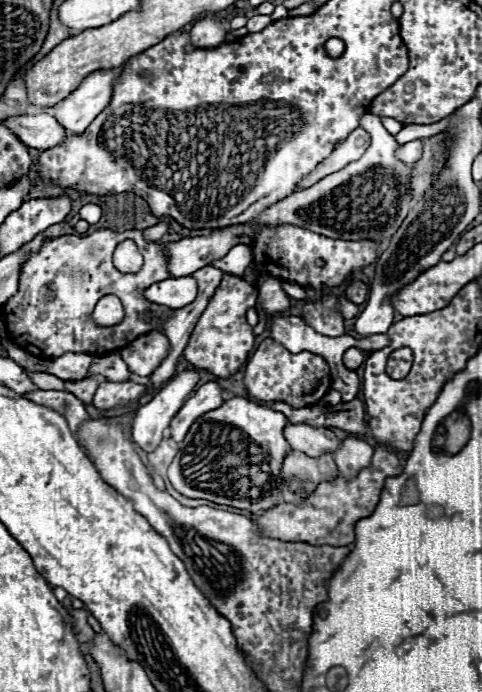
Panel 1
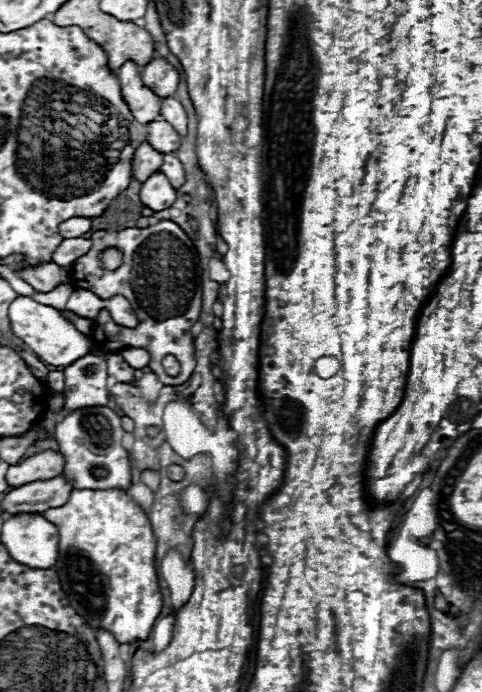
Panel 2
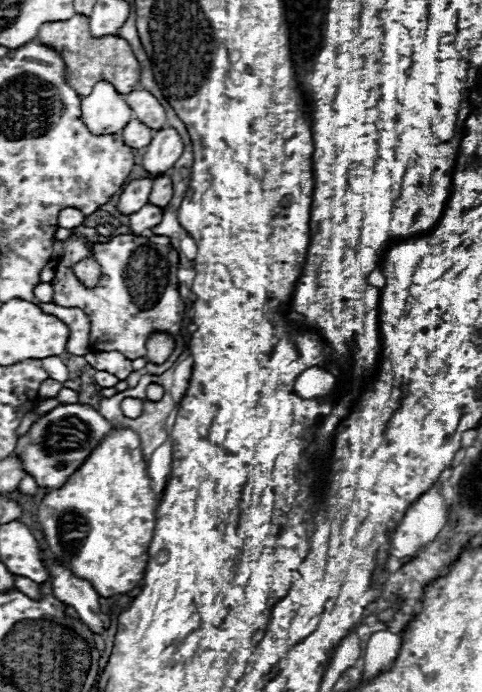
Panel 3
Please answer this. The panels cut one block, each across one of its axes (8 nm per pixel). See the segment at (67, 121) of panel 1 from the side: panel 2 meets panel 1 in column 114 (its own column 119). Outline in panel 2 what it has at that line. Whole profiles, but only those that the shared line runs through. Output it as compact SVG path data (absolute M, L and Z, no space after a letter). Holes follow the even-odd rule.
M128 60L118 68L116 76L122 86L124 102L128 104L134 120L140 124L154 122L160 116L160 98L148 86L144 86L140 78L140 66Z

